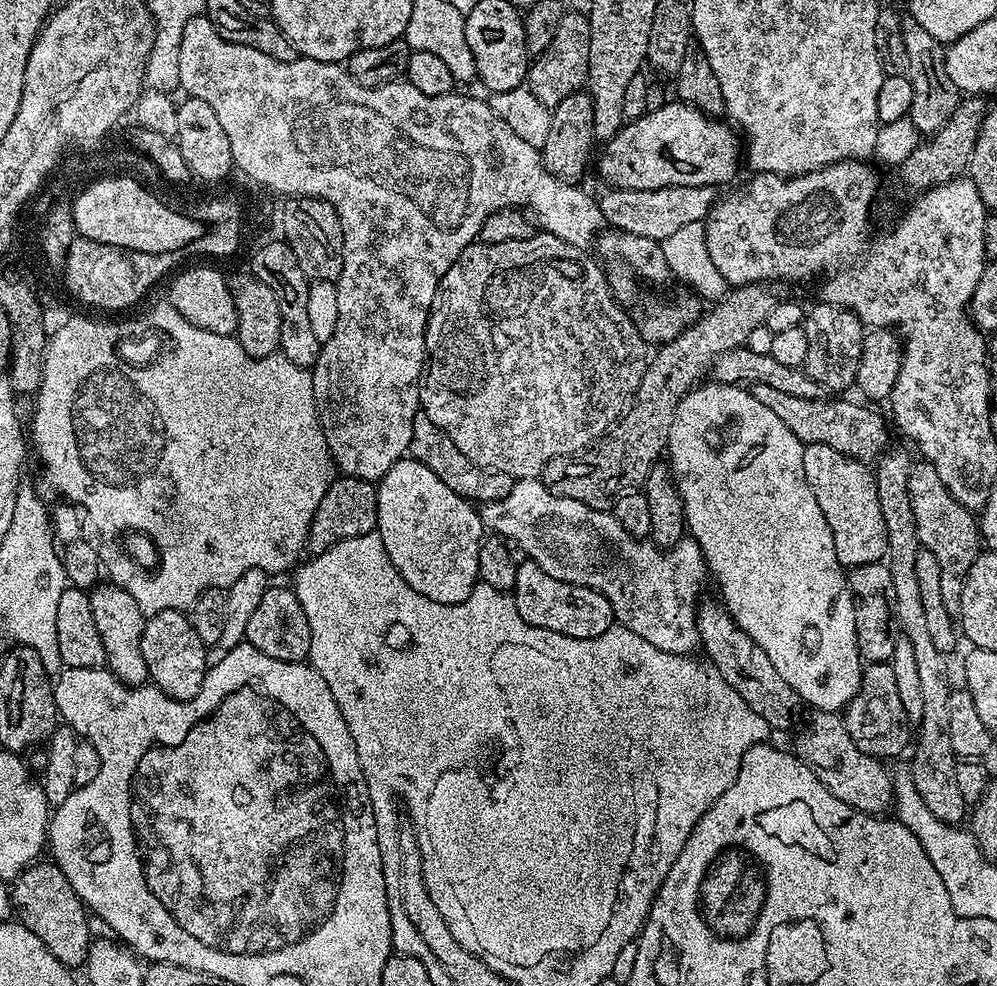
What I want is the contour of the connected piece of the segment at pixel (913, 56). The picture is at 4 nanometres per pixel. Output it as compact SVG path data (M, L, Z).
M908 18L904 20L902 42L906 45L906 58L908 59L906 75L910 86L914 86L914 102L910 106L908 116L921 134L931 134L942 126L946 126L946 122L960 104L962 94L958 90L958 86L954 86L954 82L950 82L950 74L946 74L945 45L941 44L938 38L934 38L934 34L922 30L922 26L918 26L916 20Z

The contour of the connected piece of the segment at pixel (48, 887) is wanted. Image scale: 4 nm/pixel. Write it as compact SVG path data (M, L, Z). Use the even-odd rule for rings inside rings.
M54 862L44 863L31 864L21 876L16 877L10 888L12 907L19 923L26 925L34 934L38 934L38 938L42 938L42 946L46 946L46 950L50 950L50 954L54 954L58 962L62 962L69 970L83 969L88 963L88 948L94 939L92 928L88 925L90 913L58 865Z

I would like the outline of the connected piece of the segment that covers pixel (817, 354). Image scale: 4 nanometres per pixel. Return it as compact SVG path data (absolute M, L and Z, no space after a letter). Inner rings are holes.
M817 302L813 308L809 307L804 313L804 323L806 330L806 362L803 369L808 373L814 382L821 384L829 393L844 394L849 387L855 385L858 374L858 358L862 354L862 342L866 326L855 316L849 308L839 308L837 304L825 304Z

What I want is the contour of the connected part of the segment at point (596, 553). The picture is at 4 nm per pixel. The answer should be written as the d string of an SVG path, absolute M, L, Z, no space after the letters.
M538 478L517 479L506 498L480 504L478 511L485 529L499 534L517 549L520 547L525 552L523 555L542 566L550 578L581 584L601 592L606 602L610 602L615 623L619 627L634 630L634 634L638 634L638 638L646 638L650 646L658 646L660 650L672 654L686 656L697 651L700 635L696 625L696 610L702 600L700 591L704 588L704 579L707 581L710 573L695 540L685 538L669 548L657 548L651 539L631 536L611 511L591 508L574 498L550 494L550 490L546 490Z

